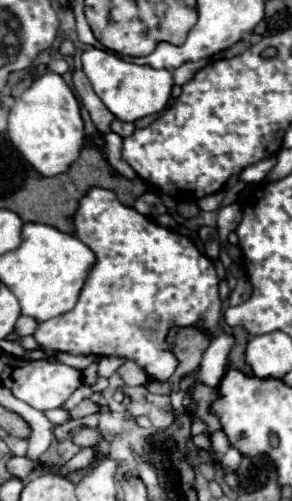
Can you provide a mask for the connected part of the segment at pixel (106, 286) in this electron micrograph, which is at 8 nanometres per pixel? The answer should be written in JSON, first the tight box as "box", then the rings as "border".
{"box":[33,188,223,382],"border":[[[91,188],[79,200],[77,212],[73,214],[73,228],[75,236],[93,250],[97,260],[89,270],[75,308],[63,316],[41,322],[33,332],[33,338],[41,348],[81,356],[93,354],[133,360],[145,370],[149,380],[167,382],[177,368],[177,358],[167,344],[167,334],[171,328],[199,326],[211,338],[223,334],[221,300],[217,292],[219,278],[215,274],[215,266],[187,236],[159,226],[153,218],[147,218],[135,208],[121,204],[115,192],[105,188]]]}

